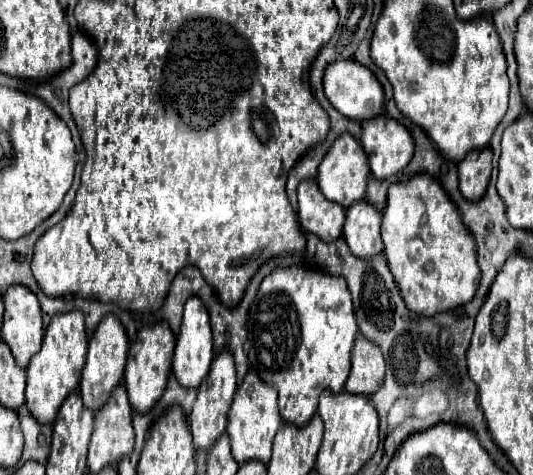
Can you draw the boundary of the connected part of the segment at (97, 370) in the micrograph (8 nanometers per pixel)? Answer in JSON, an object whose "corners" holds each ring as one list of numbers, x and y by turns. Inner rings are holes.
{"corners":[[112,314,104,316,104,320,98,324,90,346,88,346,88,356,86,356,86,366,82,370,80,378,80,394,84,400,84,406,90,408,92,412,100,410,106,404,106,398,110,398,110,390,118,386,118,382,124,376,124,366,128,358,128,336,120,320]]}

